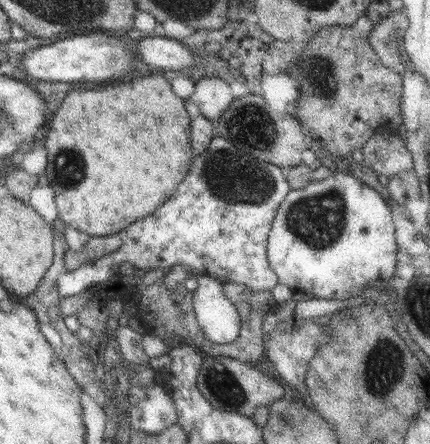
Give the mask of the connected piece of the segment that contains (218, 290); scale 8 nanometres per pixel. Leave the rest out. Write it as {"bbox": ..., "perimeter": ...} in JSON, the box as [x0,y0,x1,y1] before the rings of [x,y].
{"bbox":[192,276,240,344],"perimeter":[[[207,276],[196,277],[197,288],[192,292],[192,305],[196,323],[204,337],[215,344],[227,344],[235,341],[240,329],[240,316],[235,305],[229,303],[223,295],[223,282]]]}

